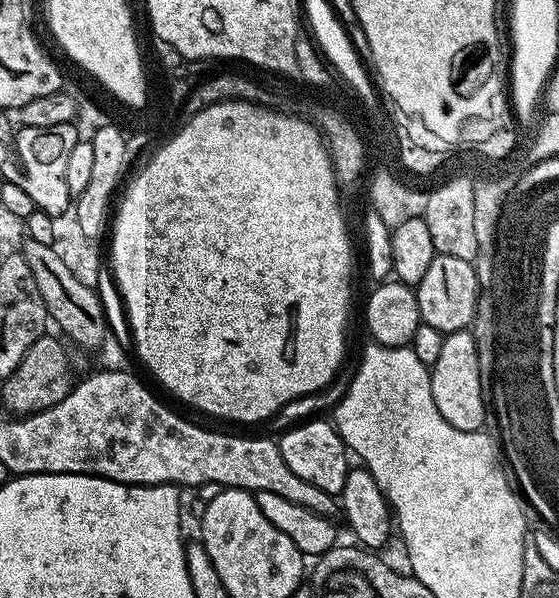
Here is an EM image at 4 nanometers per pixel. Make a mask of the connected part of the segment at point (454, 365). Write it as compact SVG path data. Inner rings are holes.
M462 329L456 333L446 334L441 343L441 355L437 363L430 366L431 390L433 403L437 403L437 411L445 418L445 423L453 423L457 431L480 432L489 415L489 401L485 396L485 384L478 369L477 344L471 331Z

